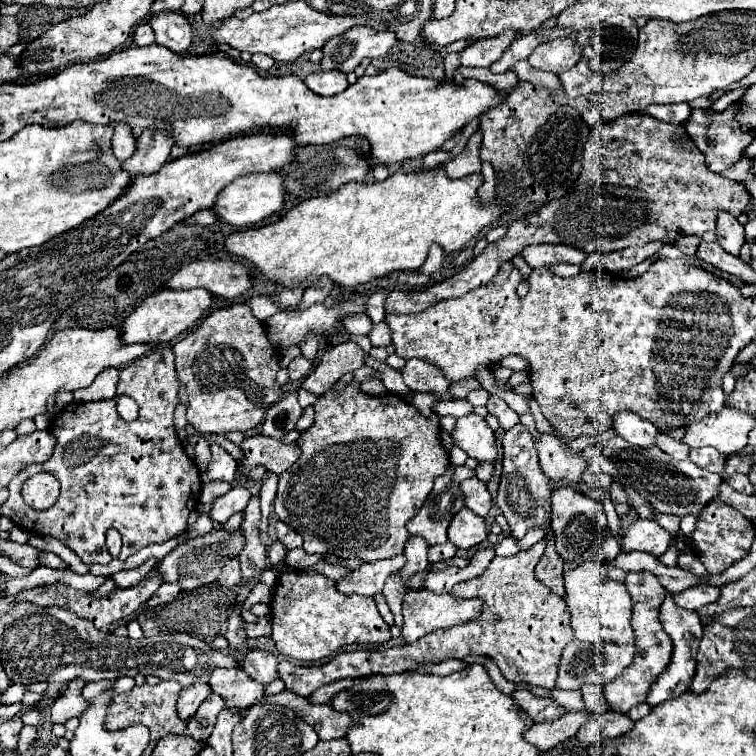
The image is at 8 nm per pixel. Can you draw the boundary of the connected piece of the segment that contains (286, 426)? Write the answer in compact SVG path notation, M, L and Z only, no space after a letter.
M288 393L284 399L274 403L264 417L262 435L272 439L282 439L286 433L296 429L296 421L302 417L302 407L298 405L296 393Z

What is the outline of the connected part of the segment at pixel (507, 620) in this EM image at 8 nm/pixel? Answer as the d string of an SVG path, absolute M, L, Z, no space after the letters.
M538 541L526 551L520 551L512 557L496 557L484 575L474 577L470 581L462 581L452 587L454 597L482 597L484 609L482 615L474 621L452 629L438 629L412 645L402 647L382 647L376 651L348 651L332 657L332 661L320 667L298 667L290 661L278 663L278 677L284 681L286 689L308 697L322 685L334 683L346 677L366 677L366 675L392 675L404 673L406 669L414 669L422 663L436 663L444 659L464 659L468 655L486 655L490 657L502 671L508 681L514 683L530 683L544 689L556 687L558 665L562 649L574 639L574 631L570 627L570 615L566 611L566 603L560 595L550 591L544 583L540 583L534 575L534 567L540 561L546 549L546 541Z

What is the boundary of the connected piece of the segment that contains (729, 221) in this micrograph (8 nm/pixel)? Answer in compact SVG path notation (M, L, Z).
M722 211L716 217L716 239L724 251L738 257L744 245L744 227L738 223L734 215Z

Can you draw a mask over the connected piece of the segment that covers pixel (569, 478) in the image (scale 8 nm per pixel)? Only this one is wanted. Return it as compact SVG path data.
M542 433L536 441L542 471L548 479L566 485L576 485L582 473L588 469L588 461L580 457L580 451L570 449L560 437Z

